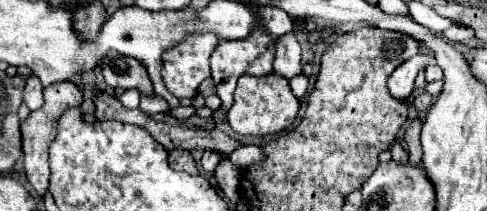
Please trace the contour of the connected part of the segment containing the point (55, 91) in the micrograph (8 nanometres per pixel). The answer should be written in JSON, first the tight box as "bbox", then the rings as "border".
{"bbox":[21,81,83,195],"border":[[[65,81],[65,83],[55,83],[43,89],[45,95],[45,103],[43,107],[35,109],[29,113],[29,117],[21,123],[21,133],[23,133],[23,155],[25,155],[25,173],[29,183],[33,185],[33,189],[39,195],[45,195],[47,187],[49,187],[49,145],[53,143],[55,135],[57,135],[57,125],[61,115],[71,109],[71,107],[81,107],[83,103],[83,93],[81,89],[73,83],[73,81]]]}

